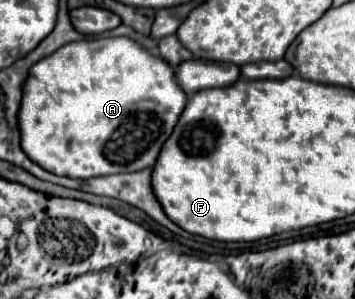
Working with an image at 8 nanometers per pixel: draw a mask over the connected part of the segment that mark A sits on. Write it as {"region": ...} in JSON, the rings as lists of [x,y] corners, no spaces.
{"region":[[[131,38],[69,42],[29,68],[19,104],[21,148],[47,172],[77,180],[151,168],[163,142],[173,132],[185,102],[185,92],[173,80],[173,68],[161,58],[151,56]]]}

